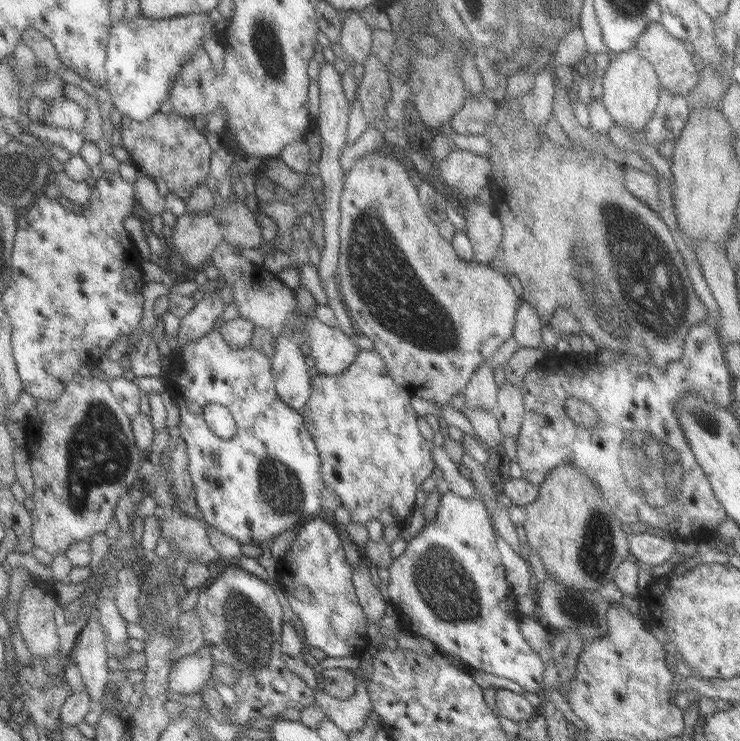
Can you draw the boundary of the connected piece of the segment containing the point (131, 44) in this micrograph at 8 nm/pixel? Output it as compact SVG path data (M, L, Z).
M206 13L163 20L146 20L138 14L133 20L120 20L111 24L107 31L104 62L104 84L111 98L111 106L121 117L135 122L145 121L159 112L179 69L195 48L202 46L201 38L205 34L215 34Z

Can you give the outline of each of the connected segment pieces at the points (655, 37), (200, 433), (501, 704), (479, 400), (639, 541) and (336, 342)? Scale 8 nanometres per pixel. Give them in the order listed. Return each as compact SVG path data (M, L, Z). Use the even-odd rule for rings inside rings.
M652 22L644 28L636 40L634 48L641 57L649 61L657 75L660 88L665 92L681 94L686 97L688 92L698 83L699 72L691 63L693 54L689 52L683 42L669 36L658 22Z
M209 330L207 334L203 337L197 339L193 343L185 343L179 351L179 370L173 370L173 374L169 376L169 389L166 390L169 396L175 404L177 404L179 413L179 422L177 426L179 427L179 438L183 442L183 448L185 448L185 454L187 454L187 470L192 482L192 496L196 507L199 510L200 519L207 523L209 526L215 528L219 532L229 536L229 538L234 538L240 544L258 545L261 540L271 539L274 536L285 532L285 530L295 529L299 524L306 522L311 517L315 517L321 514L322 510L319 506L321 491L324 490L324 484L321 480L320 471L320 459L318 458L317 450L315 449L315 444L310 437L310 434L306 431L305 425L303 424L302 416L297 410L291 410L284 402L281 402L275 393L275 388L273 387L273 378L271 377L270 370L270 360L267 356L264 356L261 352L253 349L251 346L243 347L241 349L231 349L221 335L219 335L218 330ZM206 404L219 404L226 408L232 419L234 420L234 425L236 426L235 434L228 440L221 440L217 438L205 424L202 417L202 408Z
M497 689L495 691L495 706L493 710L498 716L503 716L503 718L512 720L520 725L531 720L538 712L529 705L523 694L520 695L507 689Z
M484 361L479 369L475 369L463 390L466 407L489 411L495 406L497 390L493 371L487 361Z
M643 532L628 539L629 558L645 562L650 567L667 562L675 554L675 539L663 538Z
M313 317L303 320L301 341L306 354L315 363L312 372L325 376L339 376L359 351L340 329L321 324Z

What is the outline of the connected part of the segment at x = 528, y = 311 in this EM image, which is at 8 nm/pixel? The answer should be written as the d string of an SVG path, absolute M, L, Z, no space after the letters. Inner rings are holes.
M520 302L514 316L512 338L517 347L535 348L542 346L540 328L542 324L531 306Z

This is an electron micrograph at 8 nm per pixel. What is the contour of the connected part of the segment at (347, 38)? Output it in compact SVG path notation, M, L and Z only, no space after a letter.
M359 10L346 11L348 15L344 18L336 43L340 44L341 50L355 64L361 65L371 55L371 30L363 22L358 12Z

